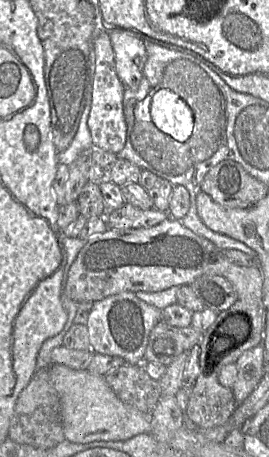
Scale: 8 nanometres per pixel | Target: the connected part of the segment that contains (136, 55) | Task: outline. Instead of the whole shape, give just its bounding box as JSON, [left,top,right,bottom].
[110,31,147,89]

